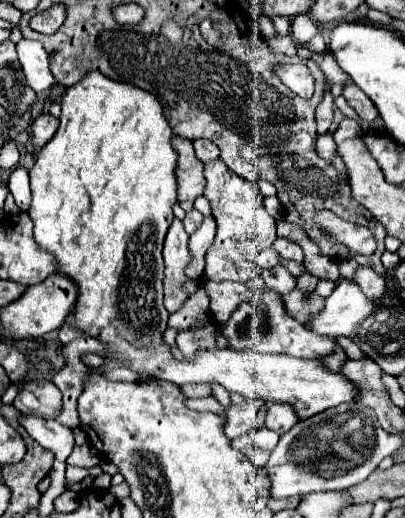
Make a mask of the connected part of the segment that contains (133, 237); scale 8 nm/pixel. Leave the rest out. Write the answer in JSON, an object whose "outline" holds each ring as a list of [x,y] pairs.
{"outline":[[[87,72],[87,76],[77,82],[75,86],[67,88],[63,94],[63,104],[61,104],[63,112],[59,118],[59,130],[55,132],[55,136],[49,140],[49,144],[45,144],[45,148],[41,148],[35,166],[29,172],[31,178],[31,194],[33,194],[33,202],[27,210],[27,214],[33,220],[33,238],[39,244],[39,248],[43,248],[45,252],[49,252],[51,256],[55,256],[57,260],[57,274],[67,276],[69,280],[75,282],[77,286],[77,300],[75,306],[71,310],[71,314],[65,318],[65,324],[83,332],[85,336],[97,338],[99,342],[105,342],[105,360],[115,360],[121,366],[137,372],[139,376],[147,376],[147,378],[155,378],[155,380],[165,380],[177,386],[183,384],[221,384],[227,392],[237,392],[243,394],[247,398],[267,398],[269,402],[287,402],[293,404],[295,412],[299,414],[299,418],[309,418],[315,416],[331,406],[339,406],[339,404],[347,404],[347,402],[357,402],[361,398],[359,388],[345,378],[339,372],[331,372],[321,360],[303,360],[303,358],[295,358],[289,354],[261,354],[257,350],[233,350],[233,348],[225,348],[225,350],[197,350],[193,354],[193,358],[189,360],[177,360],[171,354],[171,346],[163,342],[163,332],[167,330],[167,318],[169,312],[163,306],[163,278],[165,278],[165,266],[163,266],[163,240],[167,234],[167,228],[173,220],[173,210],[171,206],[177,202],[177,180],[175,180],[175,166],[177,166],[177,154],[173,152],[171,146],[171,136],[173,130],[169,128],[169,124],[165,124],[165,116],[161,116],[161,104],[157,102],[157,98],[151,92],[145,92],[141,88],[135,88],[131,84],[121,84],[121,82],[113,82],[107,76],[101,76],[101,72]]]}

